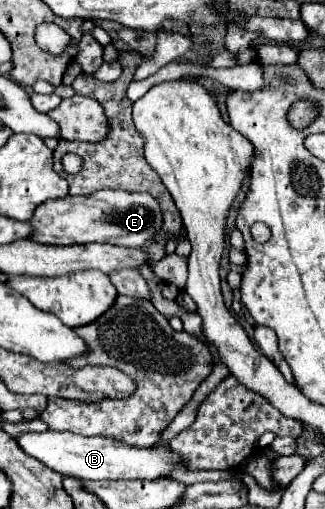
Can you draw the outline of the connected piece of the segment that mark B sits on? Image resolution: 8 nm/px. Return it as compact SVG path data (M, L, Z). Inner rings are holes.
M23 432L17 438L19 448L43 462L47 468L63 474L73 476L81 480L133 480L133 478L159 478L159 476L171 476L171 468L175 462L181 462L181 458L175 452L165 452L161 448L135 448L127 446L113 438L103 436L81 436L73 432Z

